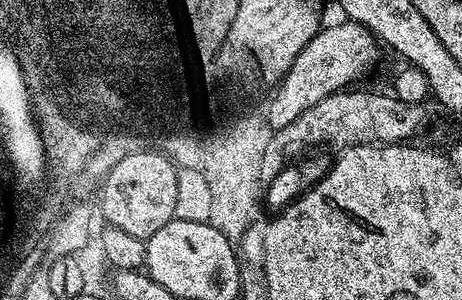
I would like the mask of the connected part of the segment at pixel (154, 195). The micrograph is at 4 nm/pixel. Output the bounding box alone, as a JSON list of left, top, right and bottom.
[100,148,182,240]

